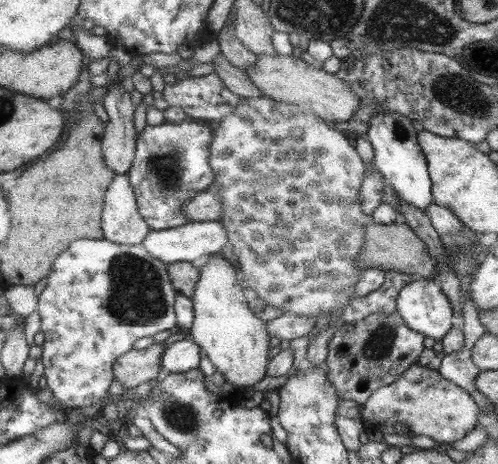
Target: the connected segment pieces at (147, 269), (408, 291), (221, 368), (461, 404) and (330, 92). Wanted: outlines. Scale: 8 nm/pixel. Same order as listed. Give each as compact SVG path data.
M79 238L55 257L53 268L36 302L40 318L40 331L44 343L40 346L43 376L51 397L58 405L68 409L95 404L113 380L111 366L115 360L134 348L134 342L152 337L175 324L173 316L174 286L169 284L167 270L161 261L140 244L117 244L106 239Z
M416 278L405 284L397 294L395 312L405 321L407 328L435 341L440 341L452 327L450 301L441 287L432 280Z
M218 253L208 255L202 261L197 262L196 266L199 270L199 278L195 282L195 288L191 292L191 304L193 309L193 320L189 328L192 341L199 345L199 350L205 352L205 356L210 360L215 371L221 372L224 382L234 387L235 393L245 391L248 387L253 387L263 377L266 376L267 352L269 352L269 338L265 332L263 322L253 316L253 312L249 310L243 294L241 294L241 286L235 284L237 282L237 274L231 268L231 262L223 258Z
M413 363L400 378L371 392L359 408L362 423L371 424L382 434L404 437L423 435L435 441L437 447L448 447L467 435L477 424L480 409L467 392L444 380L437 371Z
M257 56L255 64L245 68L245 75L261 92L262 96L279 102L291 103L305 108L329 124L347 122L359 108L359 97L349 85L335 74L326 73L290 56Z

